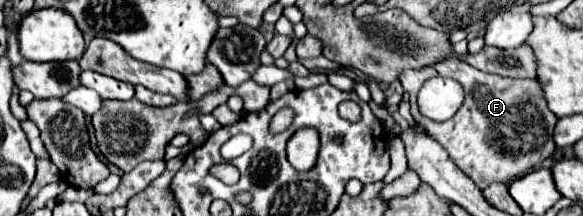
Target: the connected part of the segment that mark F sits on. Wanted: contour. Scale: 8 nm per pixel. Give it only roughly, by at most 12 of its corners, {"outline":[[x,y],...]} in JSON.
{"outline":[[457,60],[463,106],[419,114],[437,66],[401,72],[411,116],[481,190],[555,150],[539,80]]}

